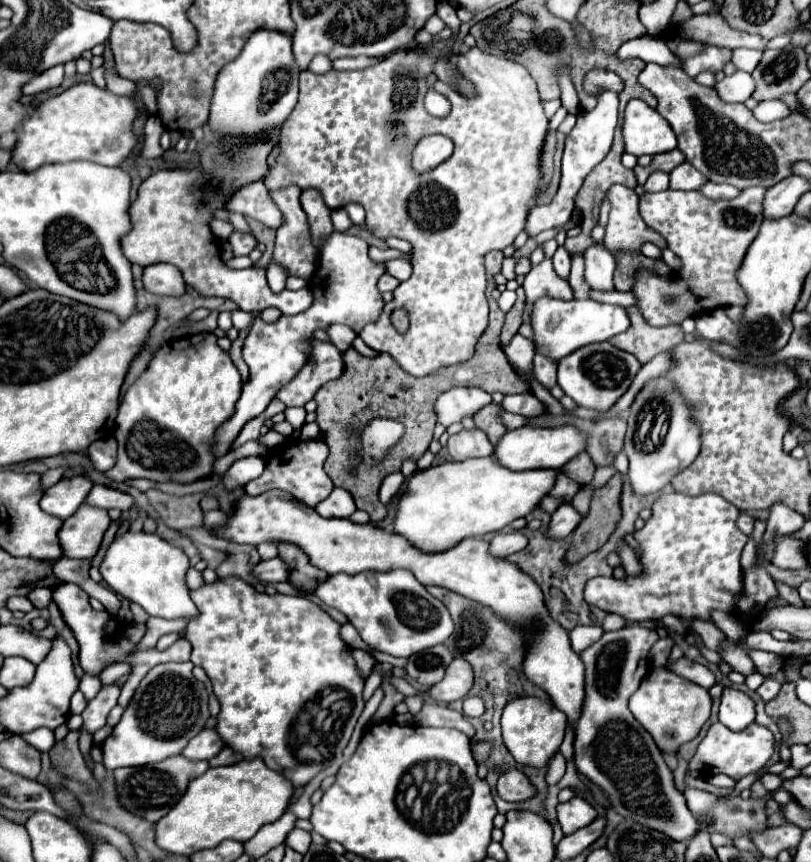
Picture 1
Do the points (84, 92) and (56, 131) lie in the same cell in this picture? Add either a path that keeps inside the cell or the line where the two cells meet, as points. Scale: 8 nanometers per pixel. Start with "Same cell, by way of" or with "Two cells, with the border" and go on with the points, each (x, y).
Same cell, by way of (69, 110)

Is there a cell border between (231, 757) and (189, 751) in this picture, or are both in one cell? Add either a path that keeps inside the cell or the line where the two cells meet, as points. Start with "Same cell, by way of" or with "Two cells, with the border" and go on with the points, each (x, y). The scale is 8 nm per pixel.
Two cells, with the border (209, 762), (213, 757), (215, 757), (215, 755), (218, 755), (221, 752), (221, 749), (223, 749), (224, 746)

